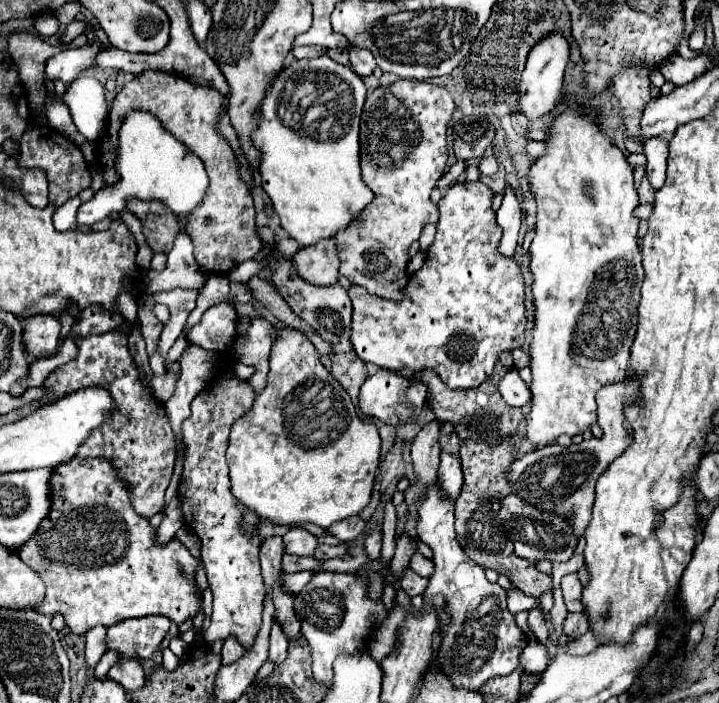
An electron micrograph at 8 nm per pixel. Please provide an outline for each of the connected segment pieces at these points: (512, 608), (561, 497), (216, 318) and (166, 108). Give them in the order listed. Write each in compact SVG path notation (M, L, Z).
M499 577L499 585L507 592L507 607L512 615L521 611L529 611L532 608L540 608L540 601L537 598L524 594L519 589L513 589L507 577Z
M629 371L623 381L603 385L597 393L597 405L599 405L597 411L599 411L599 425L603 429L603 437L593 441L593 449L585 449L585 443L581 443L581 449L569 447L567 451L565 449L561 451L561 447L553 445L523 455L511 465L511 473L507 475L509 481L513 483L515 495L529 501L541 511L553 511L565 515L573 525L575 535L581 537L591 521L591 507L593 507L597 479L607 469L607 465L611 465L611 461L619 457L631 443L631 431L625 427L623 407L637 401L635 399L637 391L639 391L639 377L631 375Z
M231 301L217 303L209 307L201 323L193 325L187 331L187 341L195 341L195 345L203 345L207 351L225 351L235 341L235 327L237 327L237 313Z
M145 71L137 75L133 81L125 83L123 89L117 93L109 111L111 121L105 135L101 137L97 157L103 173L103 185L115 185L119 181L119 175L115 171L117 149L119 149L117 135L125 115L131 111L147 111L155 115L161 121L163 129L173 133L173 137L179 137L179 141L187 149L199 155L209 175L209 187L205 199L195 207L195 213L187 213L187 217L175 217L175 213L171 213L171 209L167 209L165 205L159 205L159 201L145 201L145 207L141 207L139 211L139 201L135 199L133 199L133 211L137 211L137 215L143 221L143 233L153 253L169 253L175 237L179 233L189 233L195 247L195 261L203 269L203 273L209 275L225 275L235 263L253 259L261 249L261 241L255 233L255 205L251 191L239 179L237 161L231 147L215 131L221 107L223 97L215 89L205 89L199 85L195 87L187 79L179 79L177 75L171 73Z

